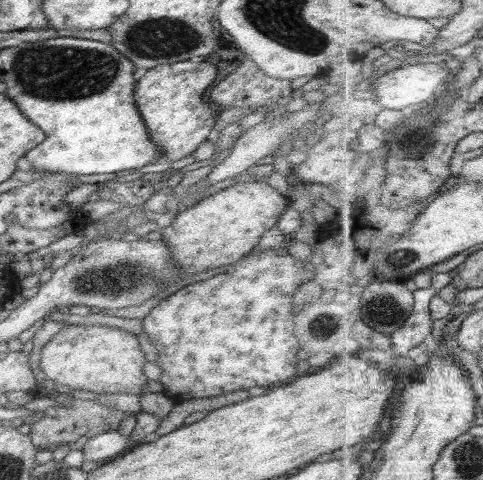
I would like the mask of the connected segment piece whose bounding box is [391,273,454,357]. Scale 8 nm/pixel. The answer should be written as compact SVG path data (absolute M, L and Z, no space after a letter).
M451 273L432 274L432 286L415 292L415 311L408 322L392 334L393 352L396 355L406 357L414 348L424 345L428 336L434 330L434 317L432 317L431 304L434 297L444 290L446 286L453 284L454 278Z

